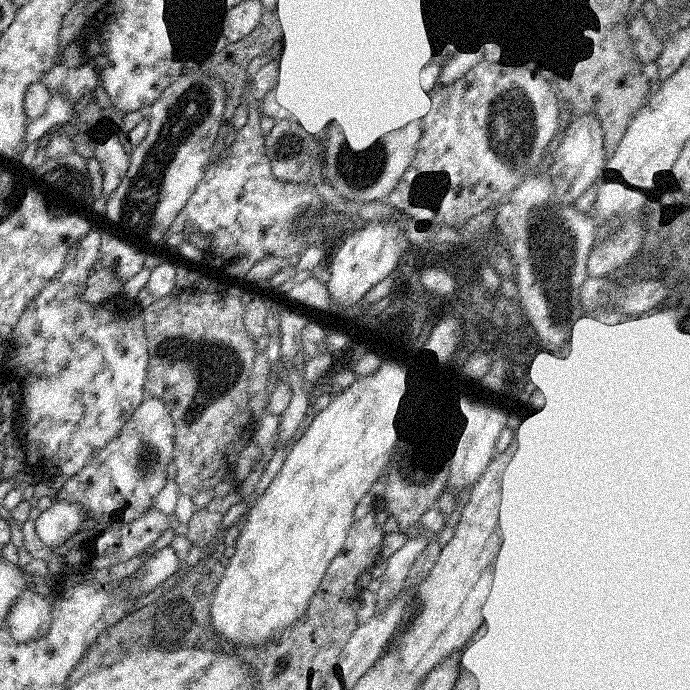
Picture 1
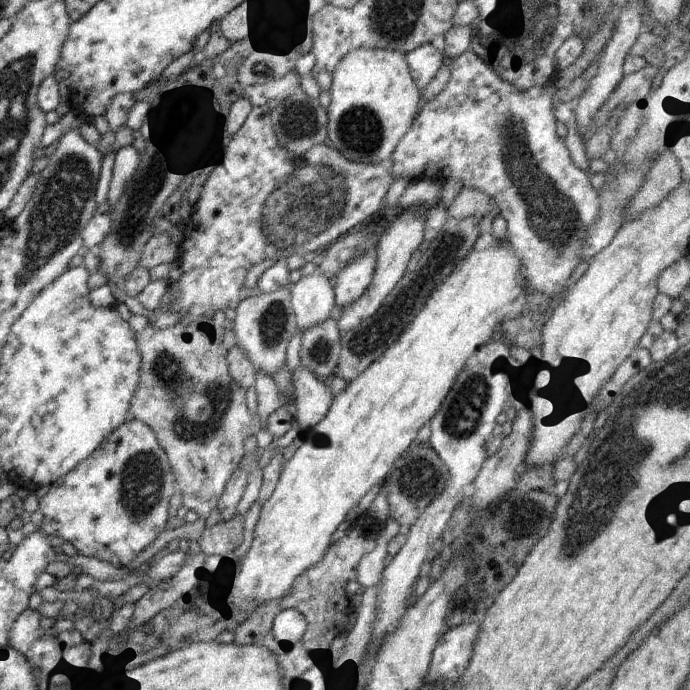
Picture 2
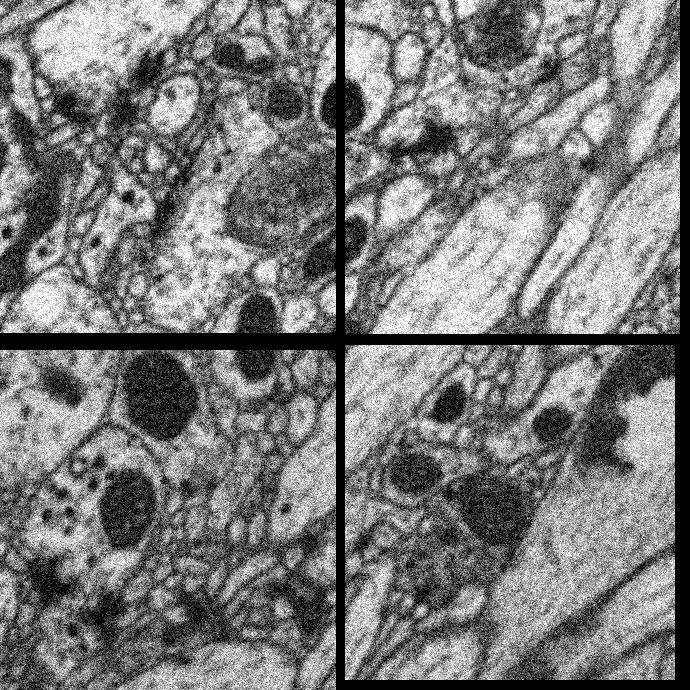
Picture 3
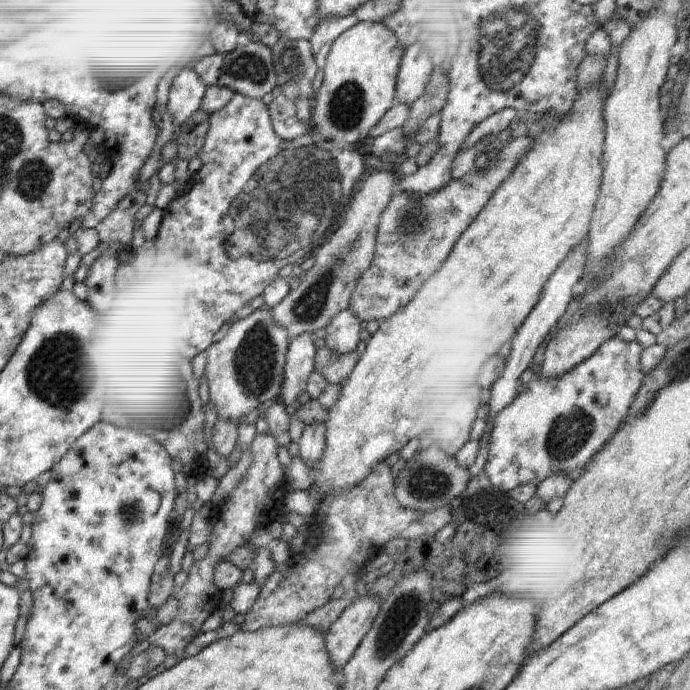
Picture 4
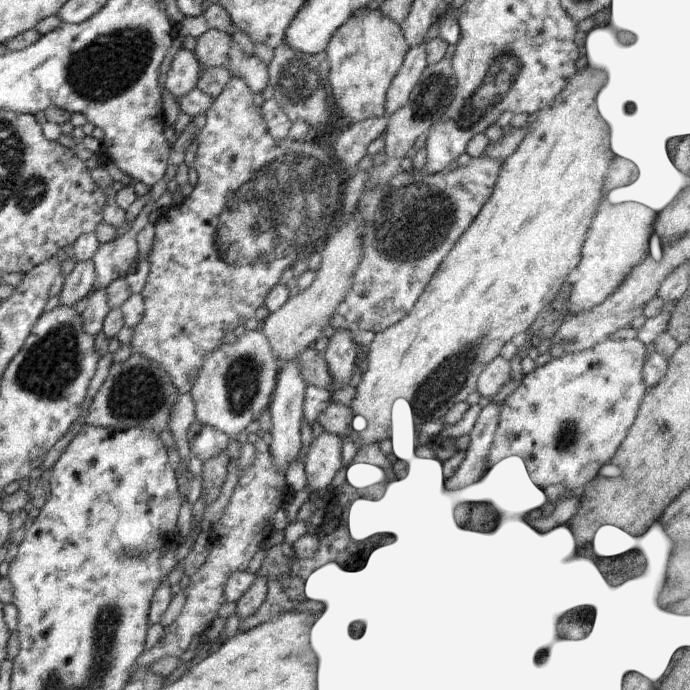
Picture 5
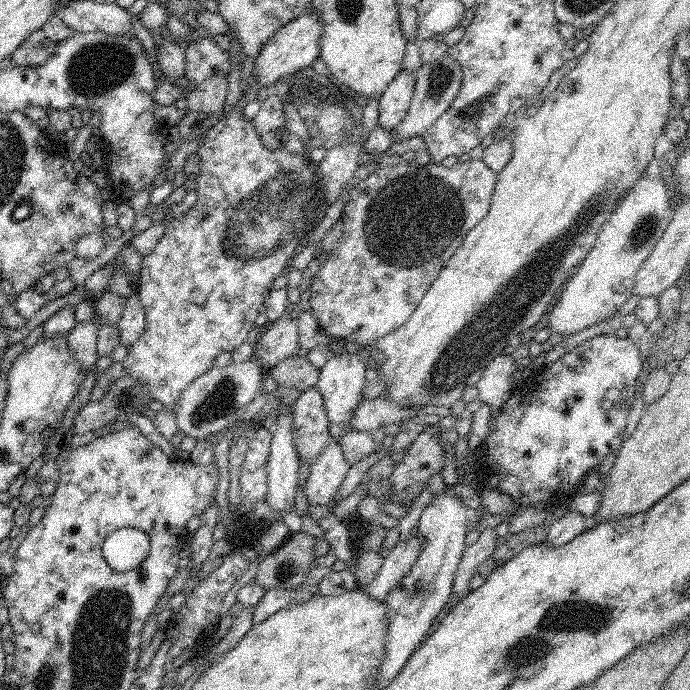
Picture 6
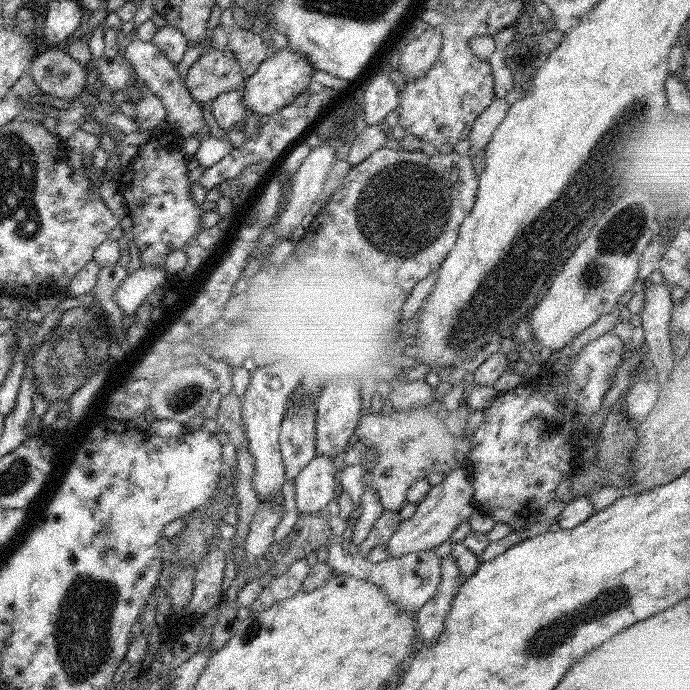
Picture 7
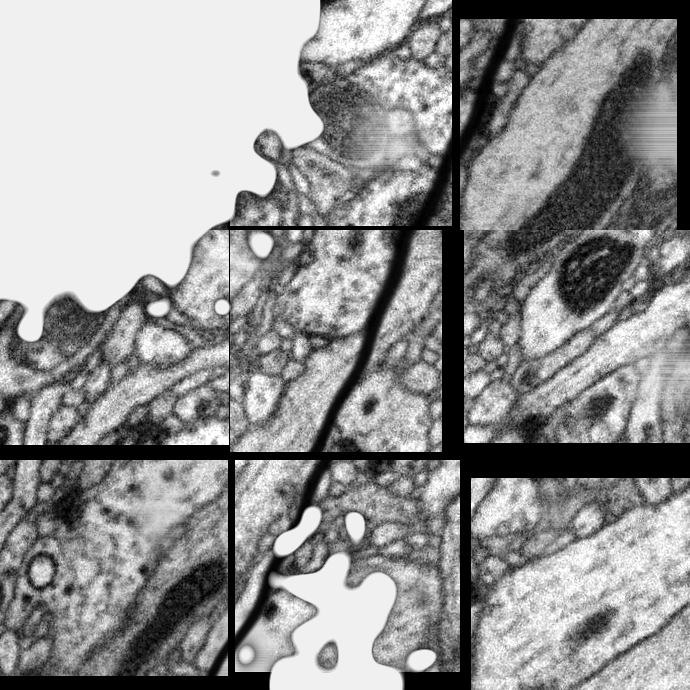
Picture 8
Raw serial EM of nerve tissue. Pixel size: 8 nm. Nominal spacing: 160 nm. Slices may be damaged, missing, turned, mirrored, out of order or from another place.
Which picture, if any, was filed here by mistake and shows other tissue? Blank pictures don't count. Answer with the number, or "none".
none

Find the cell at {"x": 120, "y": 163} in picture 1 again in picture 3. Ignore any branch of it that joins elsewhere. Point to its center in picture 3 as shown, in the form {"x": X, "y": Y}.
{"x": 128, "y": 202}

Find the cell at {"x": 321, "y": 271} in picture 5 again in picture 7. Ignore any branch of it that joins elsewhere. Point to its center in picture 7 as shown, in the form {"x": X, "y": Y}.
{"x": 234, "y": 347}

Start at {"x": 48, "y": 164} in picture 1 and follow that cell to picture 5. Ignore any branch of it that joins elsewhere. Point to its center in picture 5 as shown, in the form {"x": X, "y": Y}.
{"x": 1, "y": 333}

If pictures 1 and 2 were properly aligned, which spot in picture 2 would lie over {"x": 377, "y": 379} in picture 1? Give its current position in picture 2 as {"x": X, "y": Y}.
{"x": 363, "y": 407}

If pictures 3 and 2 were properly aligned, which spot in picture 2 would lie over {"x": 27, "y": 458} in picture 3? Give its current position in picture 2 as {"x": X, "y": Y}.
{"x": 37, "y": 454}

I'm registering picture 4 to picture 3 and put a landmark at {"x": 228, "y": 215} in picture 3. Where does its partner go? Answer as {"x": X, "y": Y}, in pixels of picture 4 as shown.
{"x": 237, "y": 228}

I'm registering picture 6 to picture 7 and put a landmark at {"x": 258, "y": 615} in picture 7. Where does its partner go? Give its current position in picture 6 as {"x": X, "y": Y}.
{"x": 268, "y": 622}

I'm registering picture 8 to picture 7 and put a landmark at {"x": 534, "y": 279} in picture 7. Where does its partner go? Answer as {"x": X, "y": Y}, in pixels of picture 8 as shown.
{"x": 538, "y": 264}

